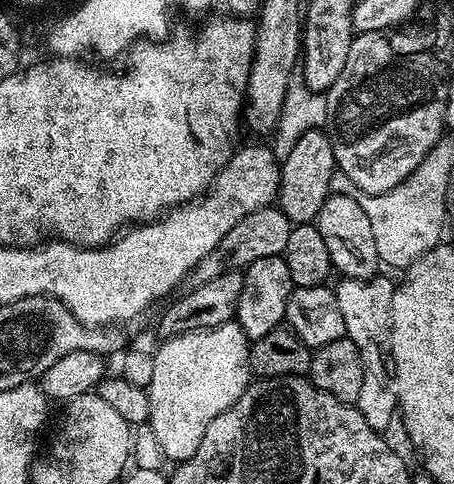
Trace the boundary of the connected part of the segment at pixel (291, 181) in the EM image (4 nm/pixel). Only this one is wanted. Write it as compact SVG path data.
M319 128L306 131L282 159L278 208L296 225L315 222L322 211L322 203L326 203L326 199L333 192L332 176L337 176L337 173L332 138Z

